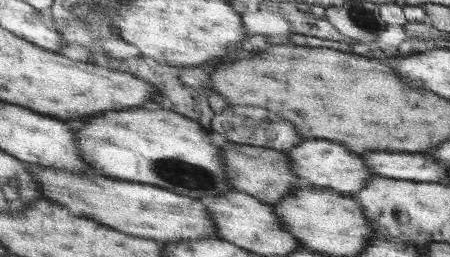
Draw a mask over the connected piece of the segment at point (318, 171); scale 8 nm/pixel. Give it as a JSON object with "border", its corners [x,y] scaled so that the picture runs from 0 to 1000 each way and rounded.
{"border":[[[684,545],[636,588],[636,603],[649,623],[649,658],[676,724],[729,728],[762,755],[780,755],[802,743],[822,696],[838,685],[822,665],[807,607],[769,584],[769,568],[760,568],[756,553]]]}

